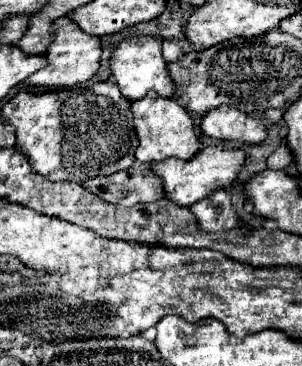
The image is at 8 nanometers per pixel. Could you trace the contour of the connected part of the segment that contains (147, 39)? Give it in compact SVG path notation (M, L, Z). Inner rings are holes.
M138 36L134 40L122 40L118 44L118 48L114 50L112 58L110 58L110 70L112 76L122 92L122 96L130 102L140 100L148 94L148 90L154 88L154 92L158 92L160 96L172 96L174 94L174 84L170 80L170 74L166 70L166 62L162 58L162 50L160 50L160 42L162 38L154 38L154 36Z

